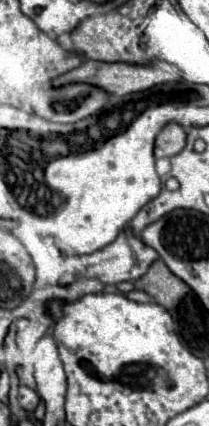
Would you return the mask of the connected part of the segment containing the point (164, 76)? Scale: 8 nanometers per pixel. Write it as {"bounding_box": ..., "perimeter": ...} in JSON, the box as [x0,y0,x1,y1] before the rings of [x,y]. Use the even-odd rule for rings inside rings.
{"bounding_box":[52,60,180,96],"perimeter":[[[86,60],[80,64],[76,70],[70,70],[68,74],[62,74],[60,78],[52,80],[52,86],[64,86],[64,82],[88,82],[90,86],[100,86],[104,92],[110,96],[124,96],[124,94],[134,94],[148,90],[156,84],[162,82],[174,82],[180,78],[180,70],[168,62],[152,62],[148,66],[132,66],[132,64],[106,64],[106,62],[96,62],[96,60]]]}

